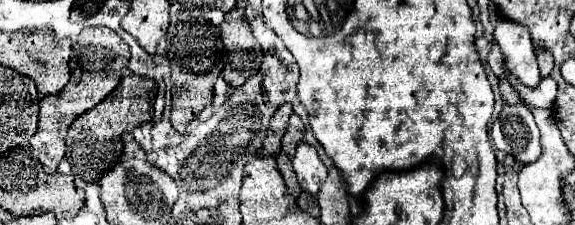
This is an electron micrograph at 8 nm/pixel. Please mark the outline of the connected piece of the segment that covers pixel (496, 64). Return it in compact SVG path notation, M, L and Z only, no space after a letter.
M493 47L493 49L489 51L487 61L489 61L489 65L491 65L491 69L493 69L493 73L495 73L497 77L501 77L501 75L505 73L505 67L503 67L503 55L501 55L499 47Z

